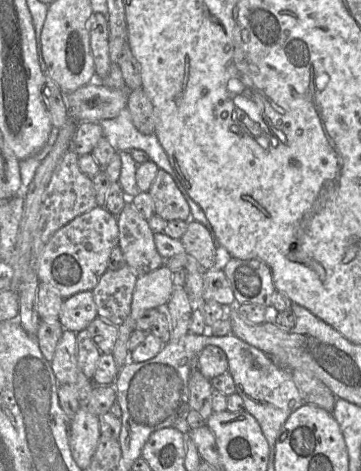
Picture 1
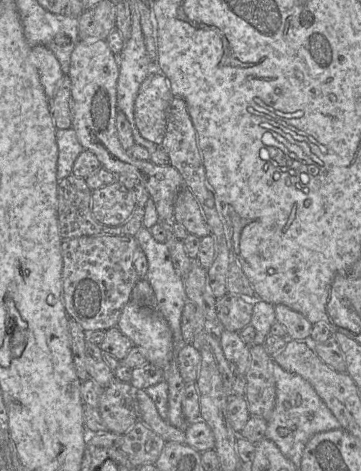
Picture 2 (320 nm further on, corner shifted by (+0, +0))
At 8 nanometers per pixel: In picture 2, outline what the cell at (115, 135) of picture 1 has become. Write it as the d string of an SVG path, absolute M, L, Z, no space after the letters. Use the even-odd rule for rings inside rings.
M132 28L131 36L126 41L120 58L120 75L117 85L117 105L127 117L135 144L141 145L151 153L159 145L146 140L141 136L134 121L134 102L145 78L153 71L153 65L146 53L143 36Z

